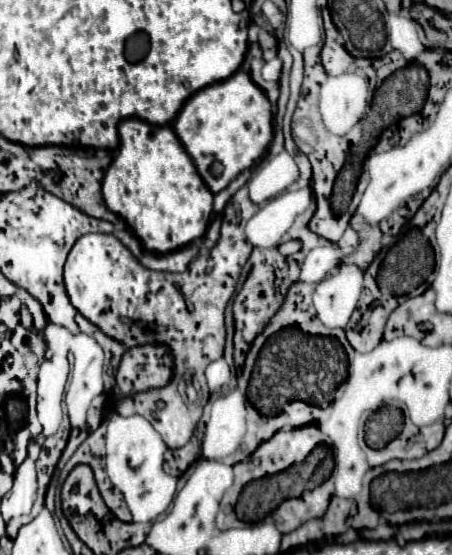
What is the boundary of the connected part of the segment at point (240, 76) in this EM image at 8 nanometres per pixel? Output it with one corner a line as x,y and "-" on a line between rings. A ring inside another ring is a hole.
238,70
228,80
210,84
208,88
202,88
200,92
196,92
180,110
180,114
174,122
174,130
176,130
178,138
182,140
186,152
196,162
196,168
198,168
202,180
216,194
216,192
224,190
242,170
252,168
266,152
268,144
272,142
272,132
274,132
272,130
272,104
266,98
266,94
252,82
248,72

